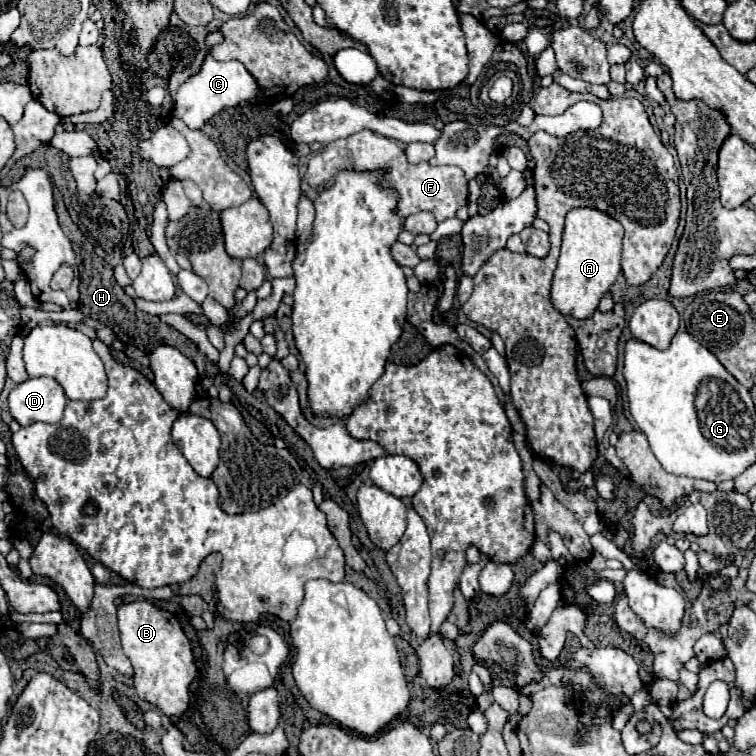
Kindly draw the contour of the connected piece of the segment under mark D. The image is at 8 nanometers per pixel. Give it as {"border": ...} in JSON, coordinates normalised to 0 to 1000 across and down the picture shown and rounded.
{"border":[[[63,497],[37,500],[26,505],[11,524],[11,540],[26,563],[45,558],[77,561],[90,526],[85,513]]]}

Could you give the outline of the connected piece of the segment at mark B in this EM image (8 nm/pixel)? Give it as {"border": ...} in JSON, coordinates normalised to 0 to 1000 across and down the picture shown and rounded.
{"border":[[[190,792],[164,799],[161,815],[153,817],[161,857],[177,881],[180,918],[220,947],[239,947],[250,937],[250,907],[259,894],[259,878],[238,820]]]}

